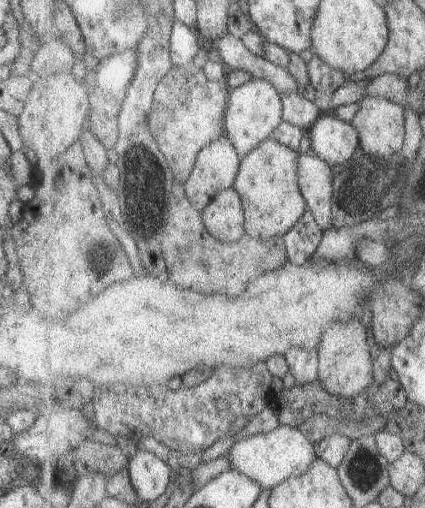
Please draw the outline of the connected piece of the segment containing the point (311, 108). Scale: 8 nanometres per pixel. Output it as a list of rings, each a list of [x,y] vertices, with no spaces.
[[[287,93],[284,95],[285,121],[310,131],[314,124],[324,116],[326,112],[319,109],[315,102],[309,100],[303,93]]]

